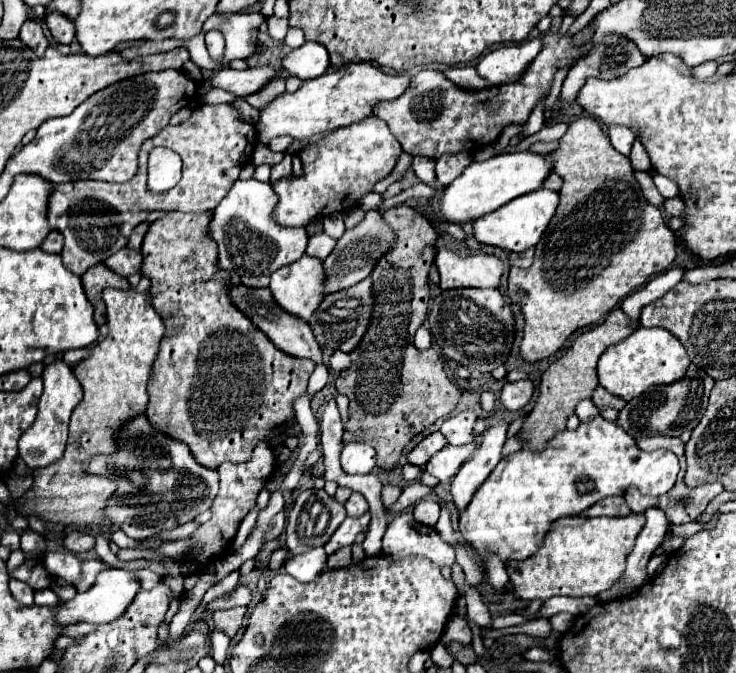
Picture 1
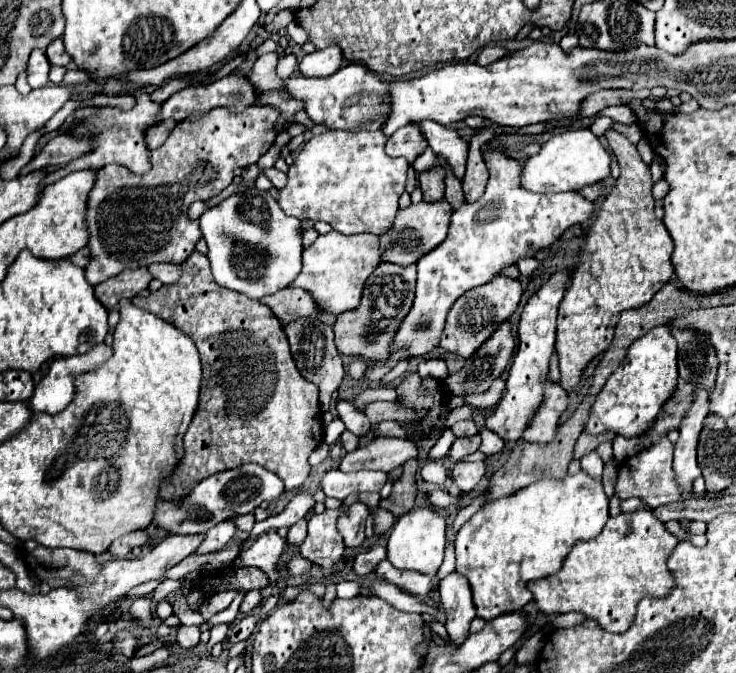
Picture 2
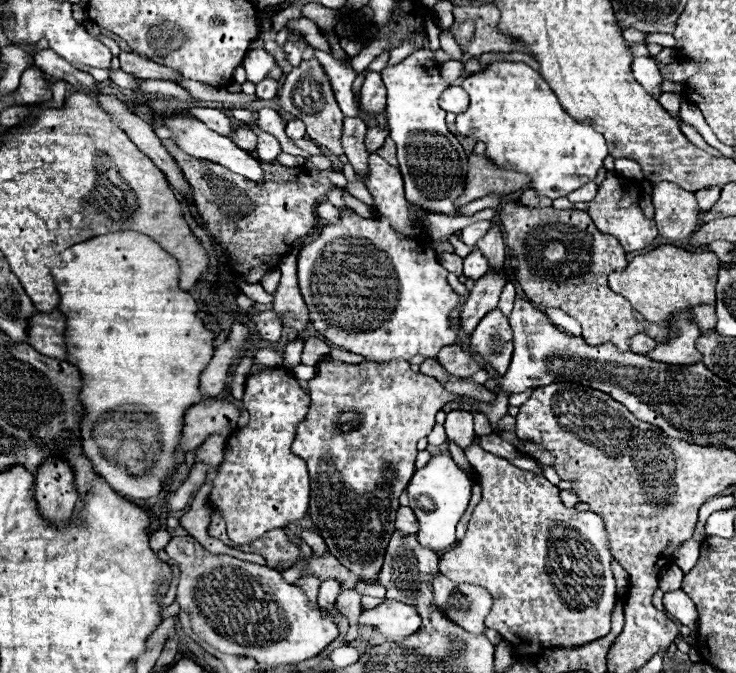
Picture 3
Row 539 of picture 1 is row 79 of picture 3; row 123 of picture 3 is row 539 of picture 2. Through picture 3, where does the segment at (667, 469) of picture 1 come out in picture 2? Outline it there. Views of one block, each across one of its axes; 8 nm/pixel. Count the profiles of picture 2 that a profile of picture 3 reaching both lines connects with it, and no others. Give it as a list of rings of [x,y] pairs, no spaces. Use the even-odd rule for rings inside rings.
[[[578,470],[572,476],[566,474],[564,478],[542,478],[506,498],[486,502],[456,536],[456,570],[470,582],[476,614],[484,620],[492,620],[526,606],[532,600],[526,582],[558,572],[572,544],[576,540],[592,540],[598,536],[608,518],[608,496],[604,484],[602,480],[588,476],[586,470]]]

